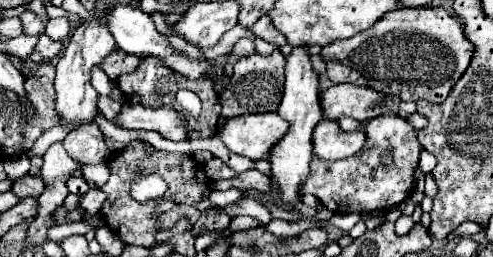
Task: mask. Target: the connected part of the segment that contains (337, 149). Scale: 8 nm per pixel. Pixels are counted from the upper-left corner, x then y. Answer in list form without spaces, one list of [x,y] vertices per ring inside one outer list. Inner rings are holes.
[[[323,119],[313,131],[313,147],[319,159],[335,161],[355,155],[365,143],[365,129],[357,127],[355,131],[343,131],[337,121]]]

